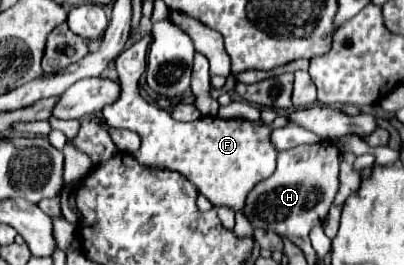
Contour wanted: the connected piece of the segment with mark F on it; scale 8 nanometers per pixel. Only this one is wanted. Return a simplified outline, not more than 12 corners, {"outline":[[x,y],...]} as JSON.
{"outline":[[151,35],[116,57],[110,129],[134,157],[180,171],[214,207],[244,207],[276,169],[262,121],[174,121],[142,99]]}

